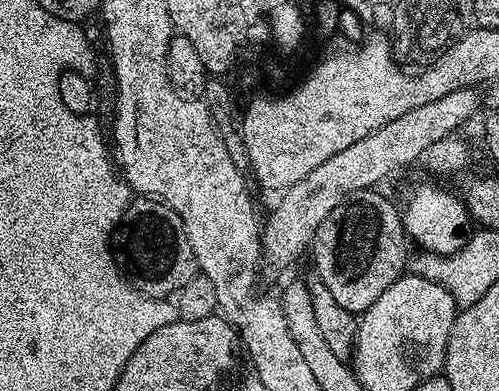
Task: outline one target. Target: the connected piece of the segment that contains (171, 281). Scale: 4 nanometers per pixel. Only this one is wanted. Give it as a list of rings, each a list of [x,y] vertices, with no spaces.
[[[132,199],[115,230],[113,251],[119,261],[119,271],[130,280],[133,287],[139,289],[145,296],[170,297],[178,293],[179,288],[185,286],[185,282],[189,282],[197,274],[195,255],[189,246],[189,238],[185,238],[185,226],[181,226],[181,218],[177,218],[173,209],[165,206],[160,200]]]

